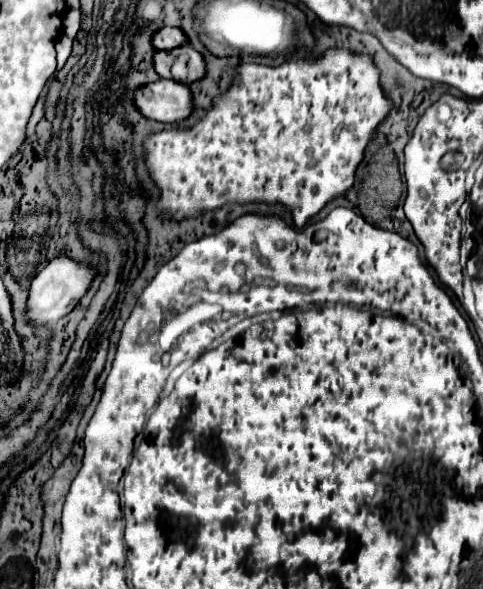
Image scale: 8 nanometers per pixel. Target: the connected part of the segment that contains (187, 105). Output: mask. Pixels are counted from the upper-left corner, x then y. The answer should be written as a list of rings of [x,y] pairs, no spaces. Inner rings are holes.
[[[168,79],[168,89],[158,89],[158,95],[134,95],[134,107],[150,119],[174,123],[182,121],[192,113],[190,91],[182,83],[172,83]]]

